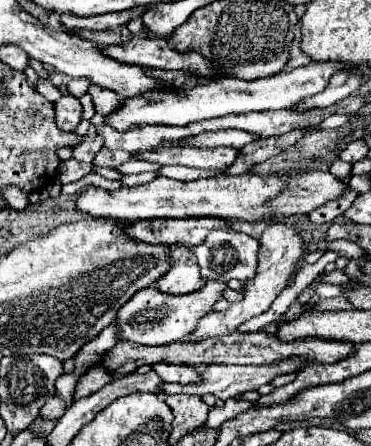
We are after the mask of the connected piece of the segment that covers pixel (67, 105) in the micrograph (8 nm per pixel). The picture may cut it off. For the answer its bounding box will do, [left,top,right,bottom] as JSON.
[54,96,82,131]

